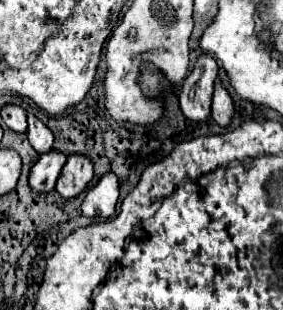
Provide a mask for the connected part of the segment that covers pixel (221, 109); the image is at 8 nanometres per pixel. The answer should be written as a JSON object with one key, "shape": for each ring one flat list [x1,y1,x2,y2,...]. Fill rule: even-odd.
{"shape":[[217,79,215,83,215,93,213,93,213,105,211,105,211,117,219,123,219,125,229,125,233,115,233,99,229,95,229,91,221,85,221,81]]}

